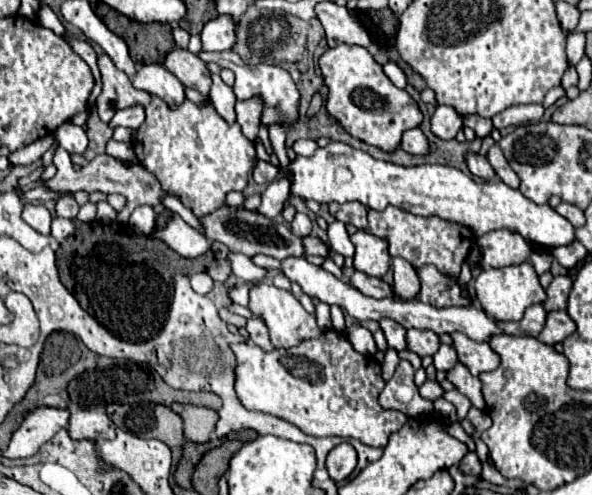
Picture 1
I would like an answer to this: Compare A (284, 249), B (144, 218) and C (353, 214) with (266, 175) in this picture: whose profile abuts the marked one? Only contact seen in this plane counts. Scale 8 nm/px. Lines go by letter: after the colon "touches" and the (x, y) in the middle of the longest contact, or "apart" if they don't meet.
A: apart
B: apart
C: touches (350, 201)

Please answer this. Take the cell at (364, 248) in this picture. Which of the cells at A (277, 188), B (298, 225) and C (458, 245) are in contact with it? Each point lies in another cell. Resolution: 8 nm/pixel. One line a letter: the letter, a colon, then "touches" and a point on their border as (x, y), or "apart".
A: apart
B: apart
C: touches (383, 238)

